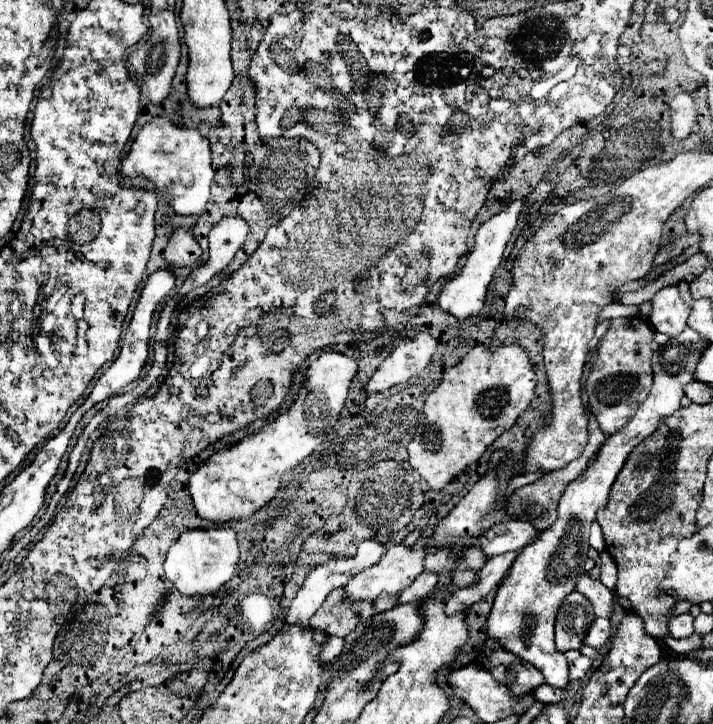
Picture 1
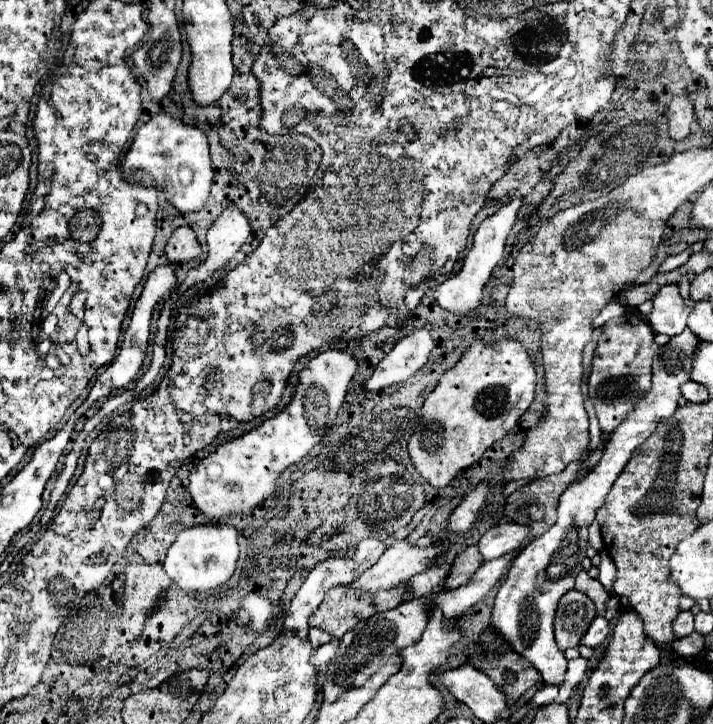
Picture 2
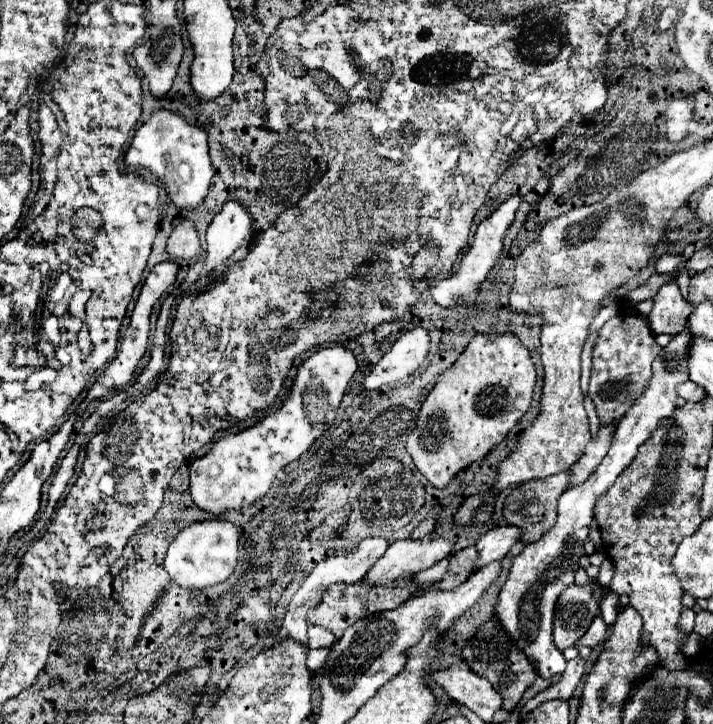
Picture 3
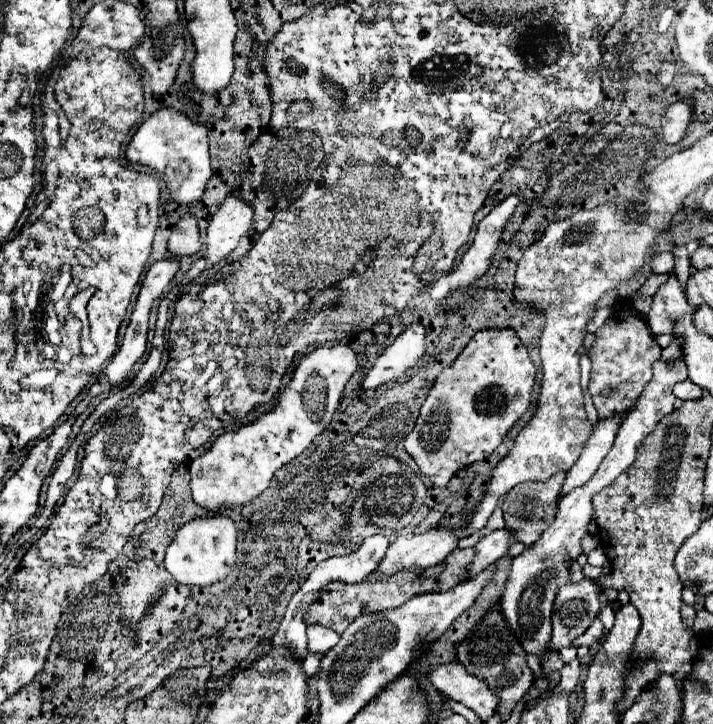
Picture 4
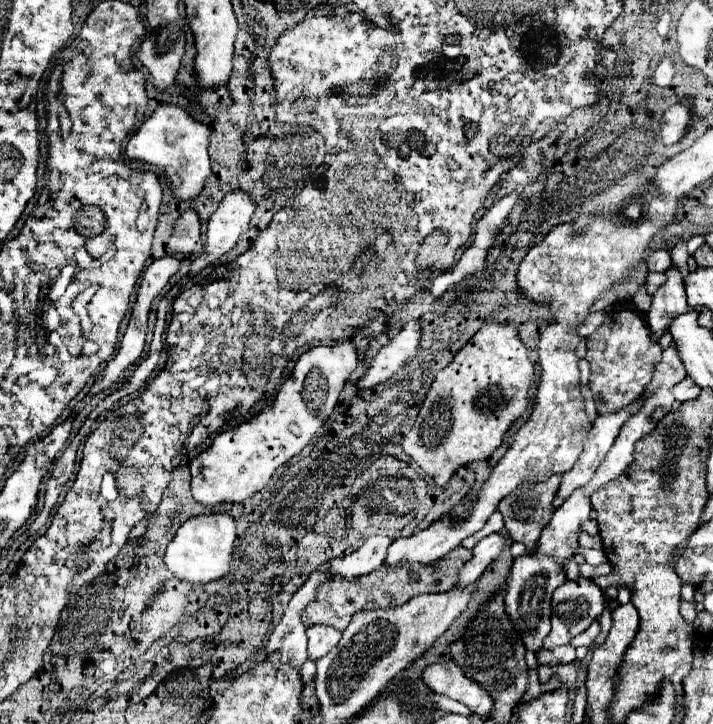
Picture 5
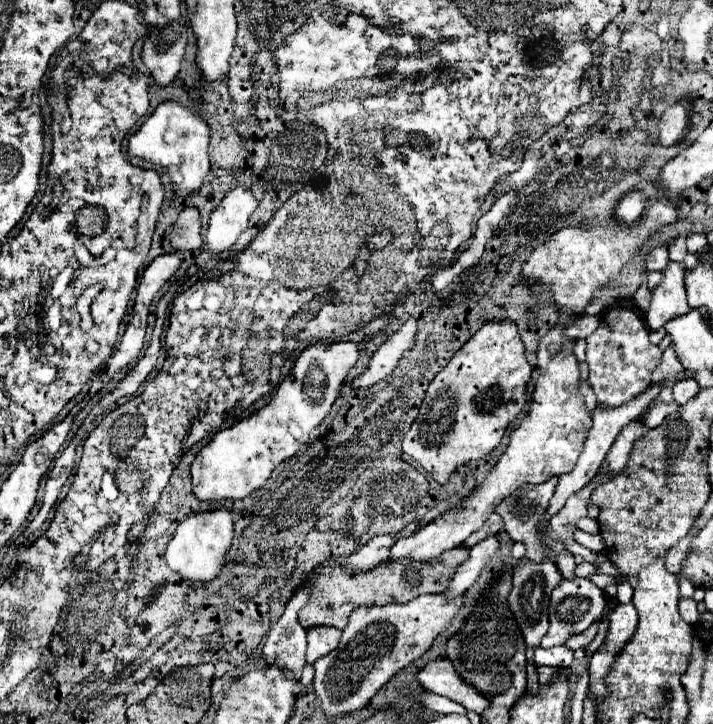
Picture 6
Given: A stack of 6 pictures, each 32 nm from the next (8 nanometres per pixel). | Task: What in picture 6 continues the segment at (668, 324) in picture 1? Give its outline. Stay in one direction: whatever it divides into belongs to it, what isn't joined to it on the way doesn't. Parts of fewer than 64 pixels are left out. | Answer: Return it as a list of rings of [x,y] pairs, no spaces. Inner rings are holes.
[[[670,262],[664,270],[664,280],[652,292],[652,302],[646,312],[646,324],[650,330],[664,328],[672,318],[690,312],[684,290],[684,266]]]

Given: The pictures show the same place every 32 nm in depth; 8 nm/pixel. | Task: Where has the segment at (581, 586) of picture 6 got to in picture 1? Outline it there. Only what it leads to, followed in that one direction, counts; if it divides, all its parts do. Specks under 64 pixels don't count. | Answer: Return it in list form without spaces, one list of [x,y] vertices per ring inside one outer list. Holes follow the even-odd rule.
[[[580,592],[568,594],[556,616],[556,650],[578,650],[584,644],[584,636],[594,618],[590,602]]]

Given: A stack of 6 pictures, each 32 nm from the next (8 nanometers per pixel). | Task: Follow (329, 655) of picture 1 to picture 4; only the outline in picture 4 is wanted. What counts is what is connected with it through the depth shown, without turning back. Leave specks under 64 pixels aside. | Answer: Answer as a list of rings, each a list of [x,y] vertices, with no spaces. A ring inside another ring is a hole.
[[[308,652],[308,656],[304,658],[304,672],[308,678],[316,676],[318,670],[320,670],[320,662],[322,662],[324,654],[314,654],[314,652]]]

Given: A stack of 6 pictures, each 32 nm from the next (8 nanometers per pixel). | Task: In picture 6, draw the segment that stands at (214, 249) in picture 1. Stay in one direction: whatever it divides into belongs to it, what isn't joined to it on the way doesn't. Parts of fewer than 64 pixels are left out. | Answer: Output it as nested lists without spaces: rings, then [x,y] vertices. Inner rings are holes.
[[[238,186],[226,192],[218,208],[212,212],[206,232],[206,250],[214,258],[236,244],[238,236],[248,228],[248,220],[256,206],[256,198],[246,188]]]

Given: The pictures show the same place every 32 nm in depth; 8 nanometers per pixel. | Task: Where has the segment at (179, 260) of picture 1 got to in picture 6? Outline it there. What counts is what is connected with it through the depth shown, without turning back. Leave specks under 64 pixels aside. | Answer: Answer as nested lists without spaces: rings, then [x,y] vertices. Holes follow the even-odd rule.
[[[188,206],[180,212],[174,230],[170,234],[170,244],[174,252],[196,252],[202,248],[200,214],[196,208]]]

